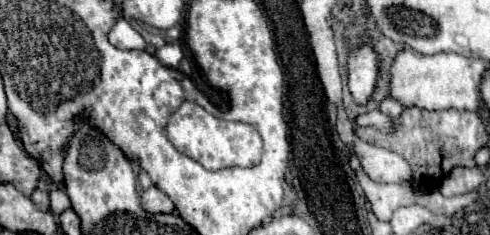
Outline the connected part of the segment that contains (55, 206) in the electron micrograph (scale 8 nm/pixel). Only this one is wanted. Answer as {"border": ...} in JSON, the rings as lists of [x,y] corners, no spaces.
{"border":[[[52,189],[50,191],[50,213],[54,213],[54,217],[58,217],[66,209],[70,209],[68,195],[62,189]]]}

